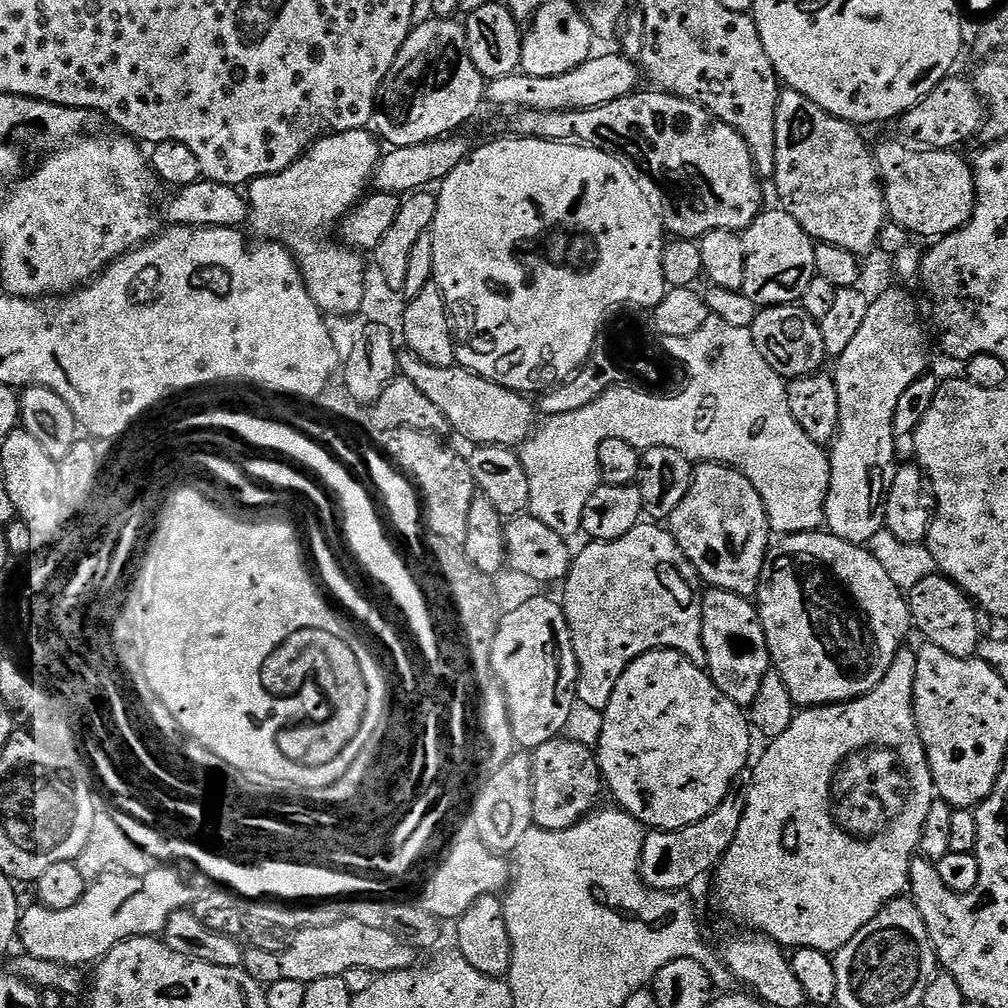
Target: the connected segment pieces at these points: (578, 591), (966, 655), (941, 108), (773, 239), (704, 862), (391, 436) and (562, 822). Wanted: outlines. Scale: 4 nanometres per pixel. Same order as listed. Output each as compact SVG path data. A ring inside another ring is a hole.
M641 522L622 538L597 540L585 545L581 552L579 549L575 553L572 568L562 584L564 613L578 658L577 701L596 714L603 713L624 671L642 654L659 648L680 652L690 658L694 666L707 669L708 655L702 642L702 581L667 527L656 522Z
M943 574L926 577L907 593L906 599L915 631L920 631L927 643L963 660L973 659L979 653L982 639L981 613L974 601L956 585L955 580L950 580Z
M949 76L922 102L918 102L918 106L900 117L899 135L905 141L924 150L956 150L961 147L959 144L966 143L971 136L979 137L986 115L984 101L972 87L971 79L959 80L958 76Z
M761 211L760 217L742 233L746 254L746 282L742 291L760 310L803 301L806 286L810 286L817 276L814 266L816 244L812 237L798 226L798 222L794 222L789 212L768 211Z
M748 770L739 772L726 798L702 822L673 832L649 831L642 846L640 877L654 890L675 894L681 890L691 889L691 884L708 871L709 875L730 850L738 834L738 826L742 826L751 789L752 772Z
M429 431L389 432L383 437L383 451L411 479L422 497L422 516L428 522L429 533L446 538L448 544L463 546L466 542L466 521L470 518L470 506L478 494L476 479L467 459L443 444L439 435Z
M564 739L542 742L542 746L538 746L531 753L534 798L532 822L544 832L566 830L589 816L597 807L596 799L599 798L600 791L603 793L606 788L595 751L576 740Z

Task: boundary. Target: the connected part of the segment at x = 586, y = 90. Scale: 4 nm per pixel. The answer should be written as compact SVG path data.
M608 52L605 56L593 54L586 62L582 62L582 66L574 66L574 70L558 74L554 78L513 74L487 81L487 103L497 104L500 108L508 108L507 110L528 109L546 112L573 112L594 106L606 106L606 102L614 102L618 98L628 96L637 91L642 84L640 69L627 56L616 52Z

